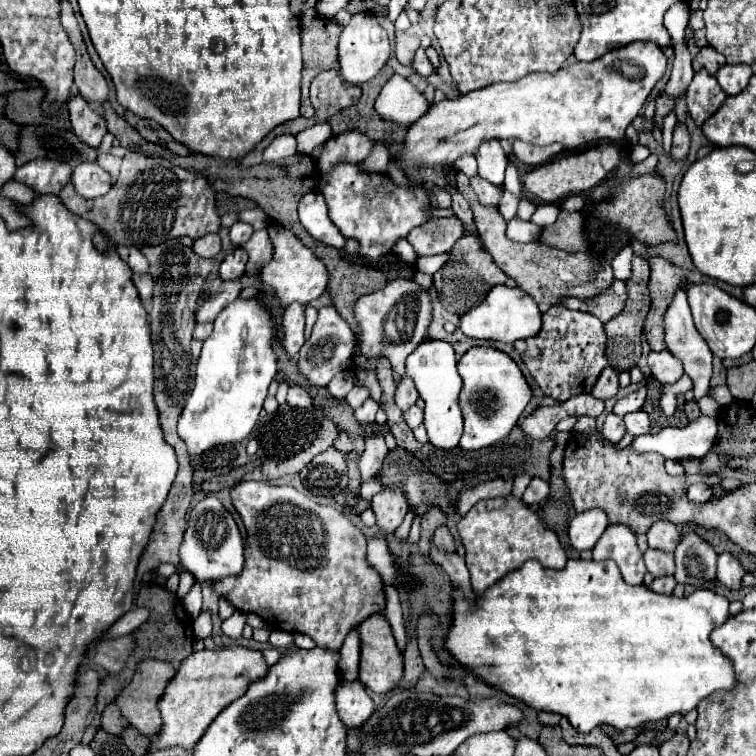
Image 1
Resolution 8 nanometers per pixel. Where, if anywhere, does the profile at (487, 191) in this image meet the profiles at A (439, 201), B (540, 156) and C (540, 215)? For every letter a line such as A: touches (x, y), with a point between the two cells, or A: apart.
A: apart
B: apart
C: apart

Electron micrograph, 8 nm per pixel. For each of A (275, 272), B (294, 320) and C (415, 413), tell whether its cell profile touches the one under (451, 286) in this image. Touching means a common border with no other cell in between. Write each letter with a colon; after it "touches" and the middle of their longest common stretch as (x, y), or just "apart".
A: apart
B: apart
C: apart

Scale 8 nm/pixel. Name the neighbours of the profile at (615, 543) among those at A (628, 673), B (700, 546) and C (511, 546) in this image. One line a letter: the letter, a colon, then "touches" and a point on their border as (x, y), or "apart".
A: touches (618, 570)
B: apart
C: apart

